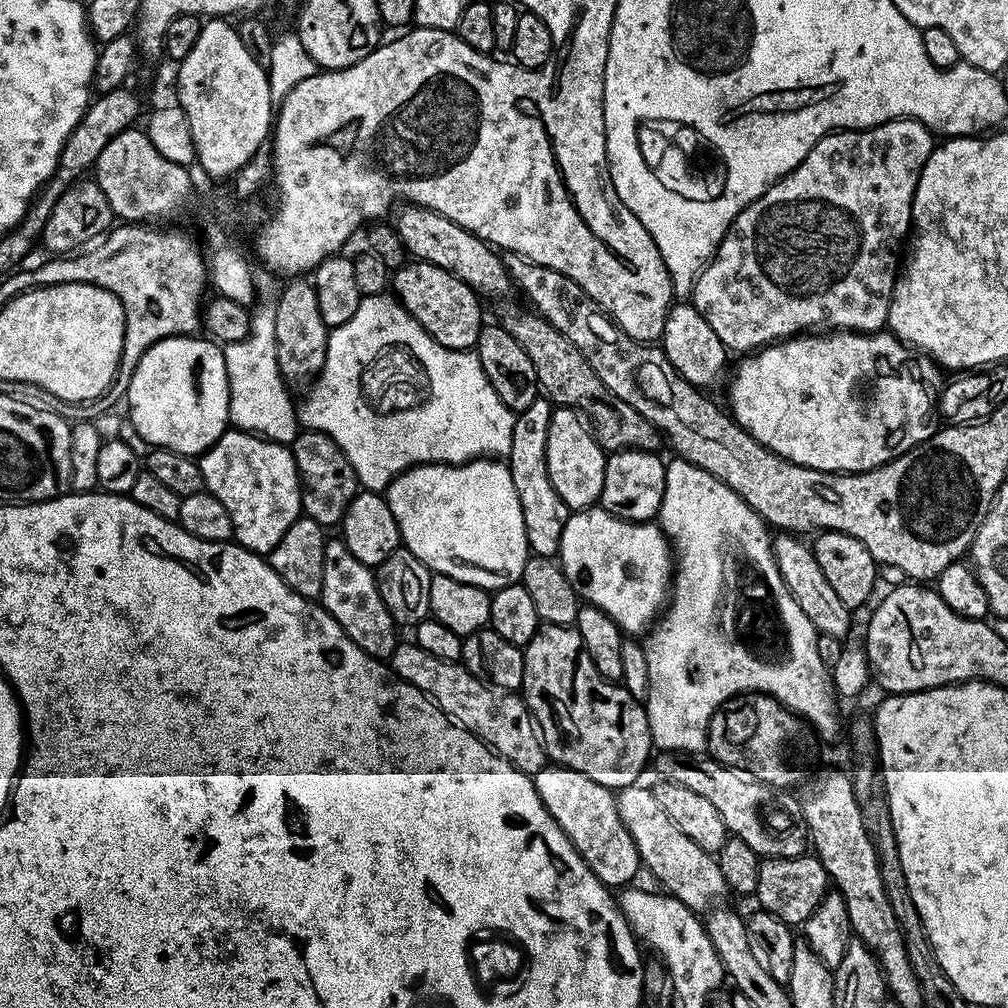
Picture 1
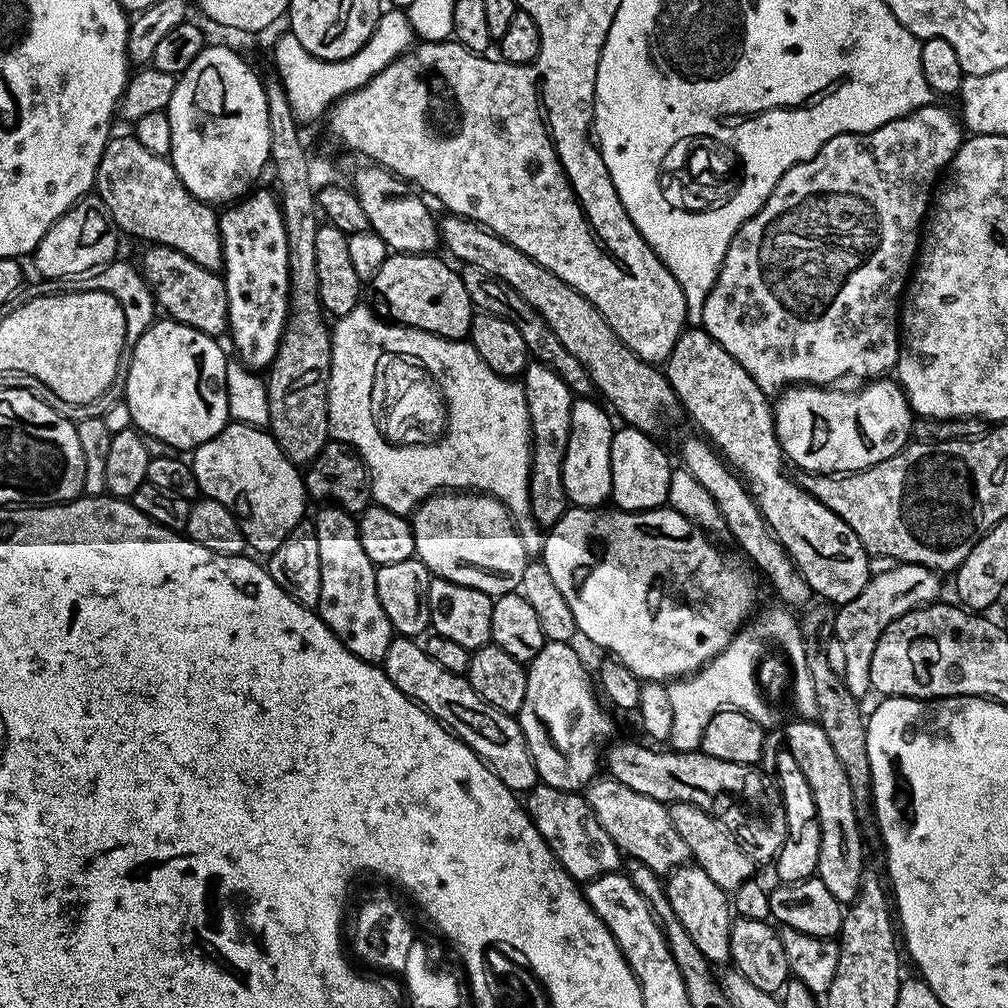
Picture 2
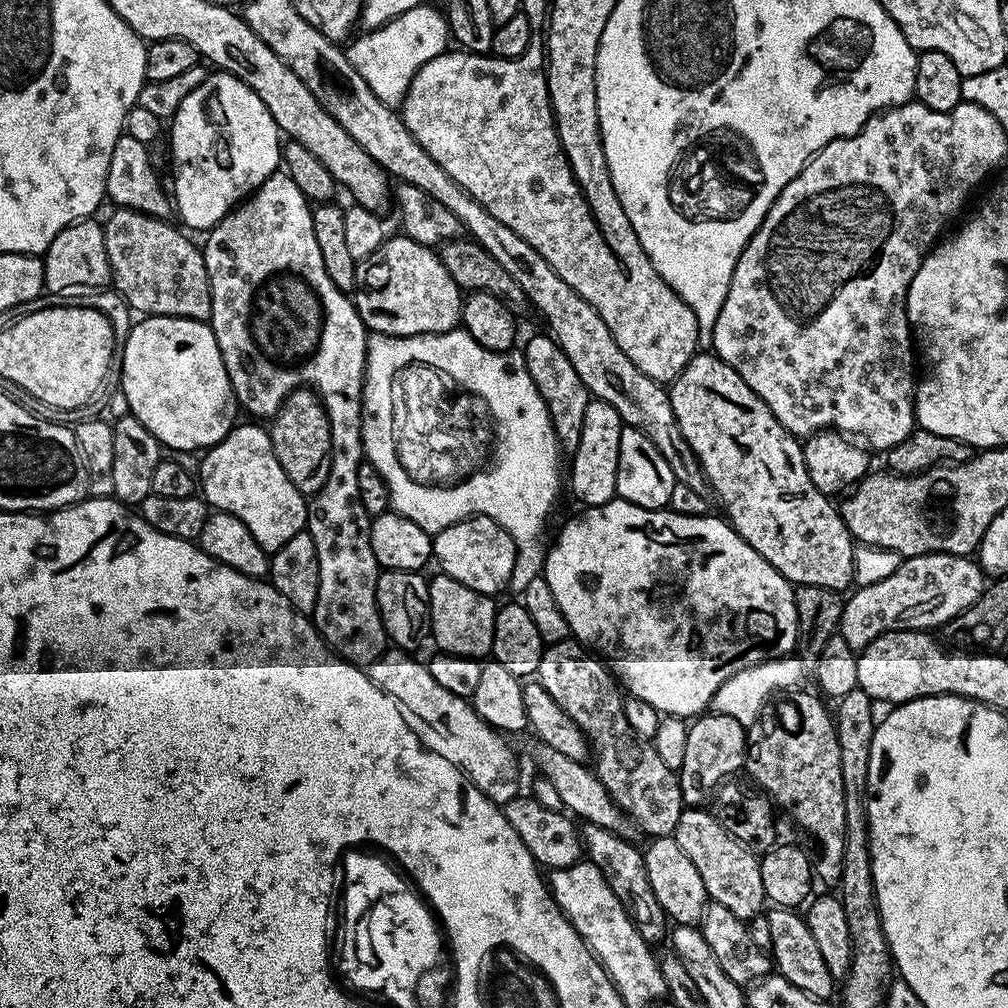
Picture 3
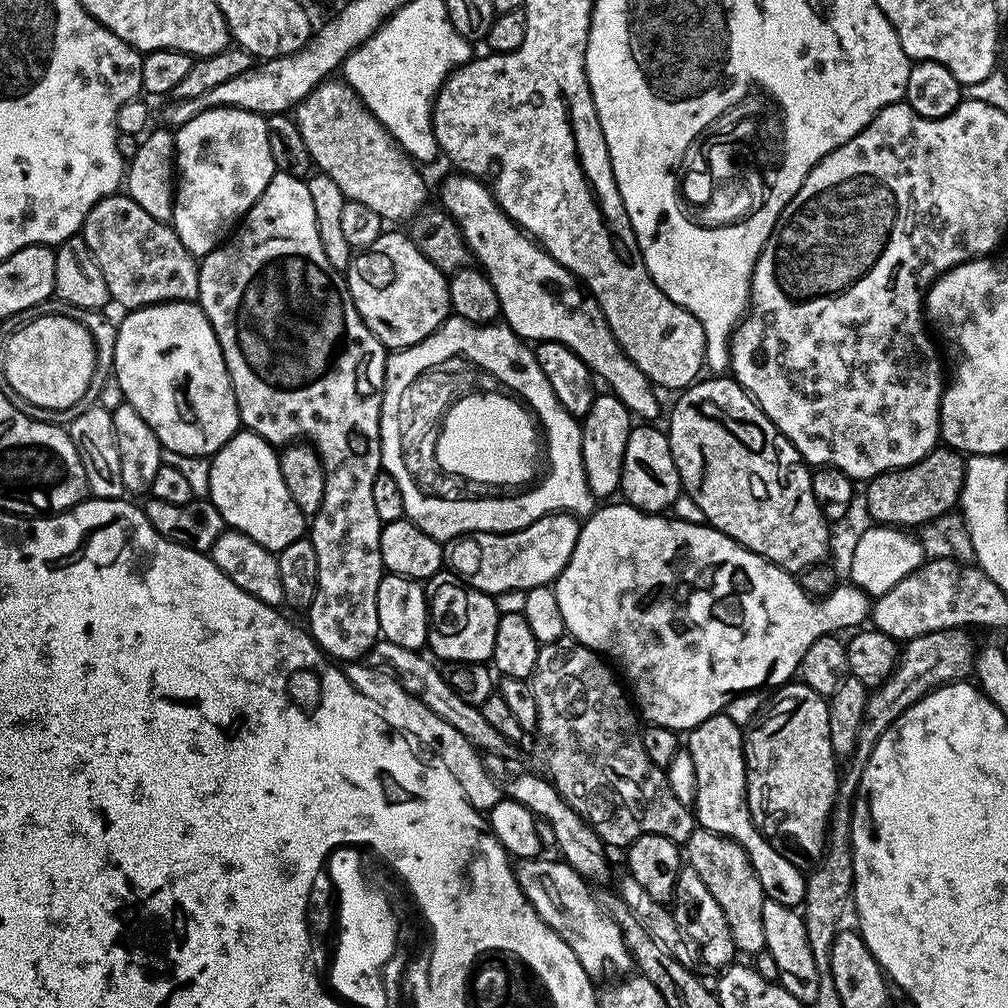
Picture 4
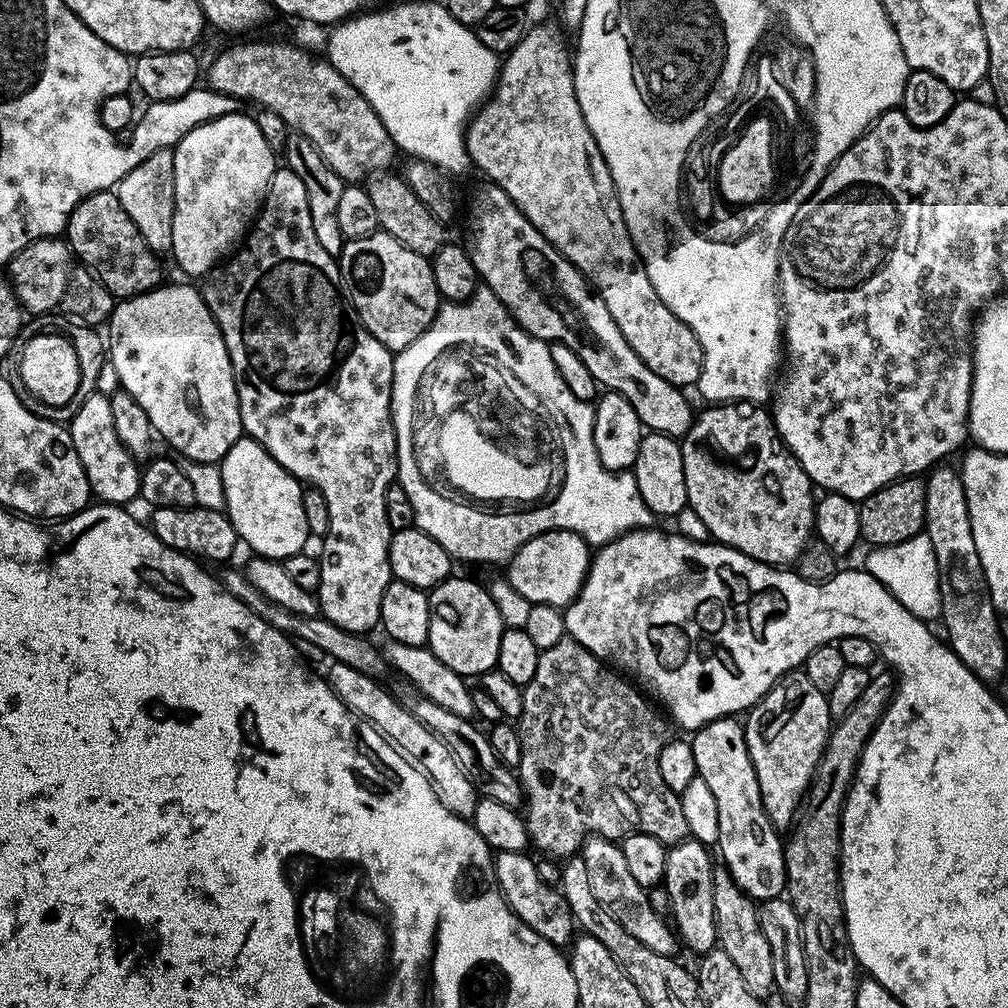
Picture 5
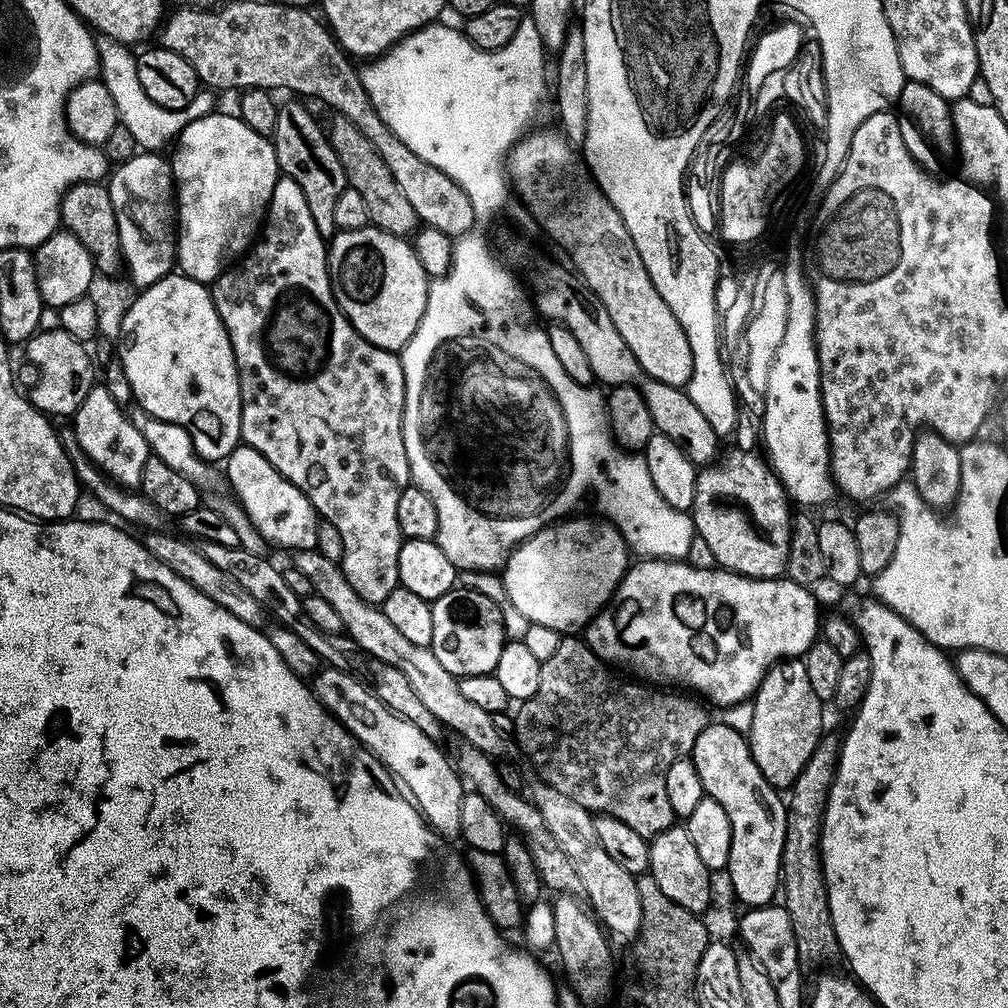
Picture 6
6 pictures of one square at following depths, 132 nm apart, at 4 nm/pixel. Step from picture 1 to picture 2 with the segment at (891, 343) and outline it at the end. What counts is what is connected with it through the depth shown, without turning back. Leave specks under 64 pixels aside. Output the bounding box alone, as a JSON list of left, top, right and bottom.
[774,378,914,474]

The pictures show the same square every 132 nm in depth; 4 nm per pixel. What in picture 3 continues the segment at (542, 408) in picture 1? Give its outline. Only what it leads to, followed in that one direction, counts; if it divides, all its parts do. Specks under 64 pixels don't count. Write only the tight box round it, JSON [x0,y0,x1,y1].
[522,335,590,458]

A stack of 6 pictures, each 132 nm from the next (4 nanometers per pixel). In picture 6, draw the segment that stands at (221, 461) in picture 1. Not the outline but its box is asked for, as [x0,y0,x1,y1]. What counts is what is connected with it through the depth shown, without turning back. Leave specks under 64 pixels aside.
[226,446,318,552]

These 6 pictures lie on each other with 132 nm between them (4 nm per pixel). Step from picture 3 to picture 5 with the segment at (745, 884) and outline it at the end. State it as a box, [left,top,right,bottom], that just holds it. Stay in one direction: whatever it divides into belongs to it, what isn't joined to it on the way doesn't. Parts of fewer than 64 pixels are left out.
[712,866,776,998]

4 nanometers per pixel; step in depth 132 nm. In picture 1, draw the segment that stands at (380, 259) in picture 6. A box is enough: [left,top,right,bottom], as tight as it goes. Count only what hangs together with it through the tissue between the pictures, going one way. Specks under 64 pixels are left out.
[390,262,482,352]

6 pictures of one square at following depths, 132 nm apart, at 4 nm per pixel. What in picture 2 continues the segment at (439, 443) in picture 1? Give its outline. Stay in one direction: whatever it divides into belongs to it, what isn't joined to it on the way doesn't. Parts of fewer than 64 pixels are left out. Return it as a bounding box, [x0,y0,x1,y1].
[328,306,545,558]

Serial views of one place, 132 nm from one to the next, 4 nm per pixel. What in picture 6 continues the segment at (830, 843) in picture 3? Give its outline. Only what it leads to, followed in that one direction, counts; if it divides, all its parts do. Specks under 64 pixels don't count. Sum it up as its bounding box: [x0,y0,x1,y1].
[746,658,826,789]

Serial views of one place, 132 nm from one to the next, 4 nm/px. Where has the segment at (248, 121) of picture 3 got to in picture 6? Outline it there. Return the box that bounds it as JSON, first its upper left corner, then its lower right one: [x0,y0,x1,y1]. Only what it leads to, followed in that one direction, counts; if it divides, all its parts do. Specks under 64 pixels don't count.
[170,110,278,286]

